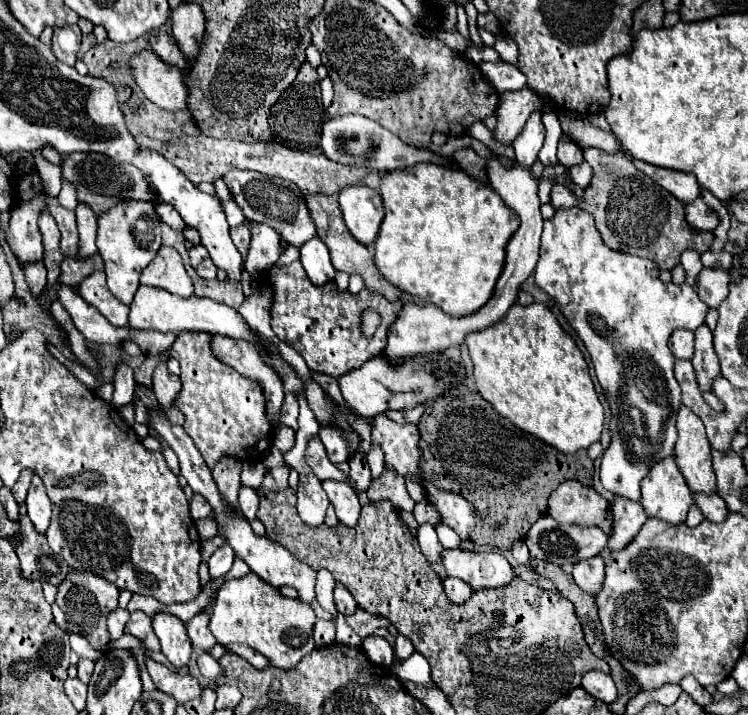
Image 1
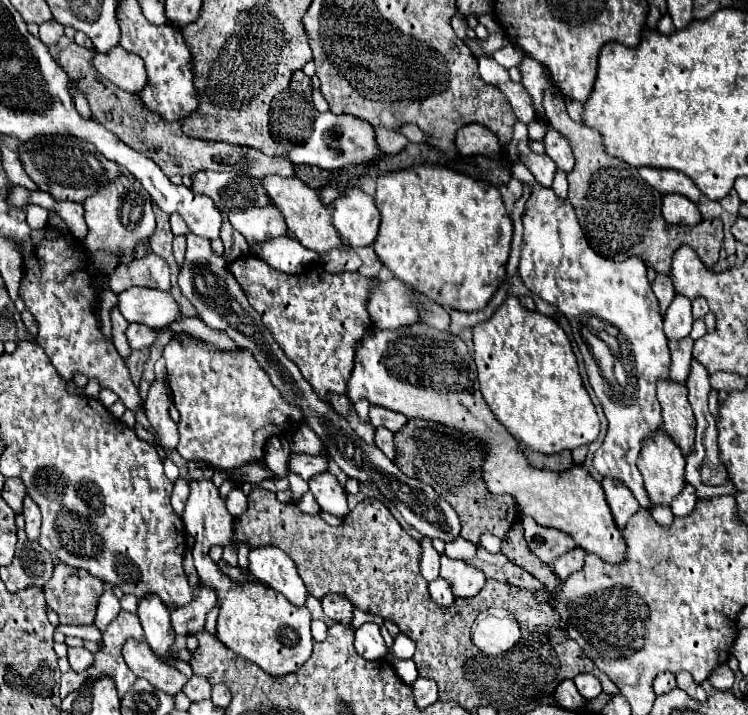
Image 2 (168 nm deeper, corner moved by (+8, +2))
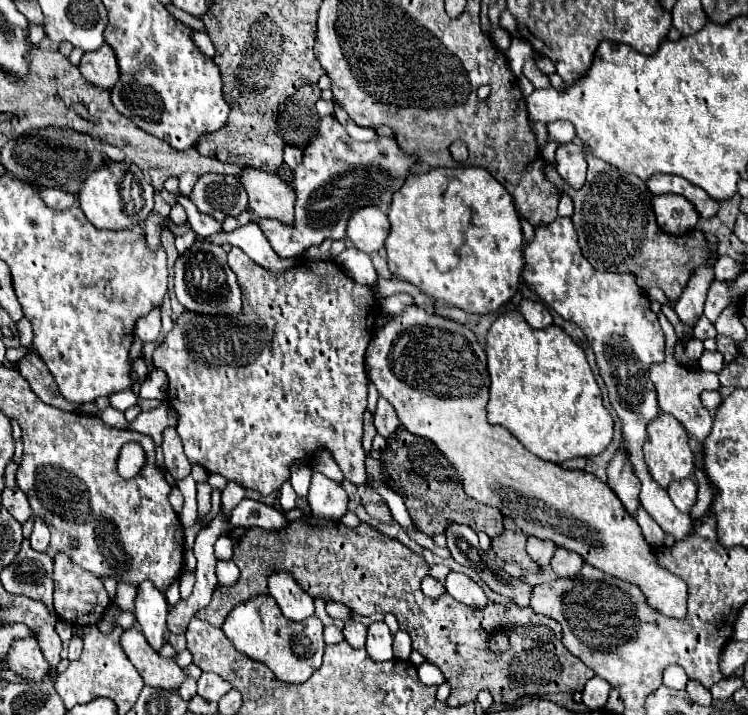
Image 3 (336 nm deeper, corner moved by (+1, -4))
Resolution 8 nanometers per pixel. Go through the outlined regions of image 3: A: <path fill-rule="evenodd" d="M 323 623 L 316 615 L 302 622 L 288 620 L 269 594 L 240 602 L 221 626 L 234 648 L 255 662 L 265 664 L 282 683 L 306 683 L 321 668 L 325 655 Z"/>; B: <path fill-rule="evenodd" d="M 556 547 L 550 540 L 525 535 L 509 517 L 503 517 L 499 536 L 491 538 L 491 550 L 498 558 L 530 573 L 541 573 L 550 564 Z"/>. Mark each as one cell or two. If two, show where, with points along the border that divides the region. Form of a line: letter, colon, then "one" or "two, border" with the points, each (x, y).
A: one
B: two, border (527, 536), (524, 549), (526, 554), (540, 569)

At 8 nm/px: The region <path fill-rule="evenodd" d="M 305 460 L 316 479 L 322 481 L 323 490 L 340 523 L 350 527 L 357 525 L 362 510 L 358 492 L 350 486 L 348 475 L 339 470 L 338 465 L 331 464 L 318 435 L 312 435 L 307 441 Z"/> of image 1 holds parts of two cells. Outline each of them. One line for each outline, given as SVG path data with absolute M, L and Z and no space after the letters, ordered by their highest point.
M312 435L307 441L305 460L316 479L320 481L332 479L350 483L348 475L339 470L338 465L331 464L318 435Z
M330 479L322 481L322 487L340 523L350 527L357 525L362 506L358 492L353 490L350 483Z

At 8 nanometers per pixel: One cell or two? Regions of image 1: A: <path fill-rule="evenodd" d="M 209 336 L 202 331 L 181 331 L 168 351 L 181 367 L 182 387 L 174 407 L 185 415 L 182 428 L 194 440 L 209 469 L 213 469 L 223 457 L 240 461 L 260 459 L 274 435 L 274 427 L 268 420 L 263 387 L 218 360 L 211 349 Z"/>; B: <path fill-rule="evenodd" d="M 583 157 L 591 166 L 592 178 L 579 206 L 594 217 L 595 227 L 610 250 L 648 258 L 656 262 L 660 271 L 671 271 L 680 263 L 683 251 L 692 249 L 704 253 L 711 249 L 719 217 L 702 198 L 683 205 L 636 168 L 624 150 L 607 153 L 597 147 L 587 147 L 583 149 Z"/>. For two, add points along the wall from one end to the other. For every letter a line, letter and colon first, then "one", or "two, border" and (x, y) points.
A: one
B: two, border (684, 205), (684, 219), (692, 227), (712, 232)

